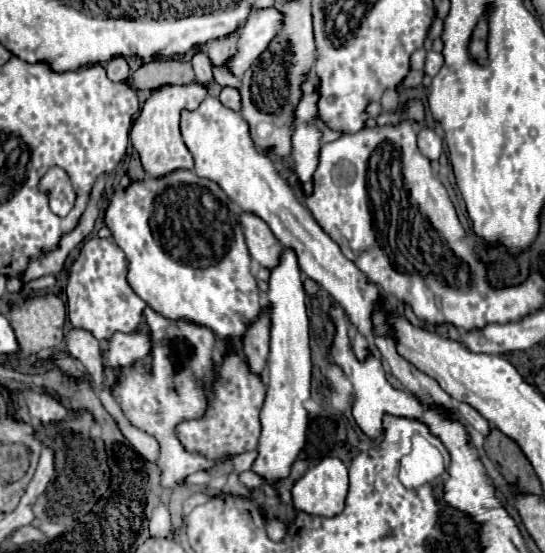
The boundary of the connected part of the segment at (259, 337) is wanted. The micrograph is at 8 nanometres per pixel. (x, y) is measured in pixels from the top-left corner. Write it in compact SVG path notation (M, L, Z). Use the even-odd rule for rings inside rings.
M261 314L259 322L247 330L247 338L243 340L243 358L247 360L247 366L253 374L263 376L265 374L265 364L267 364L267 316Z

